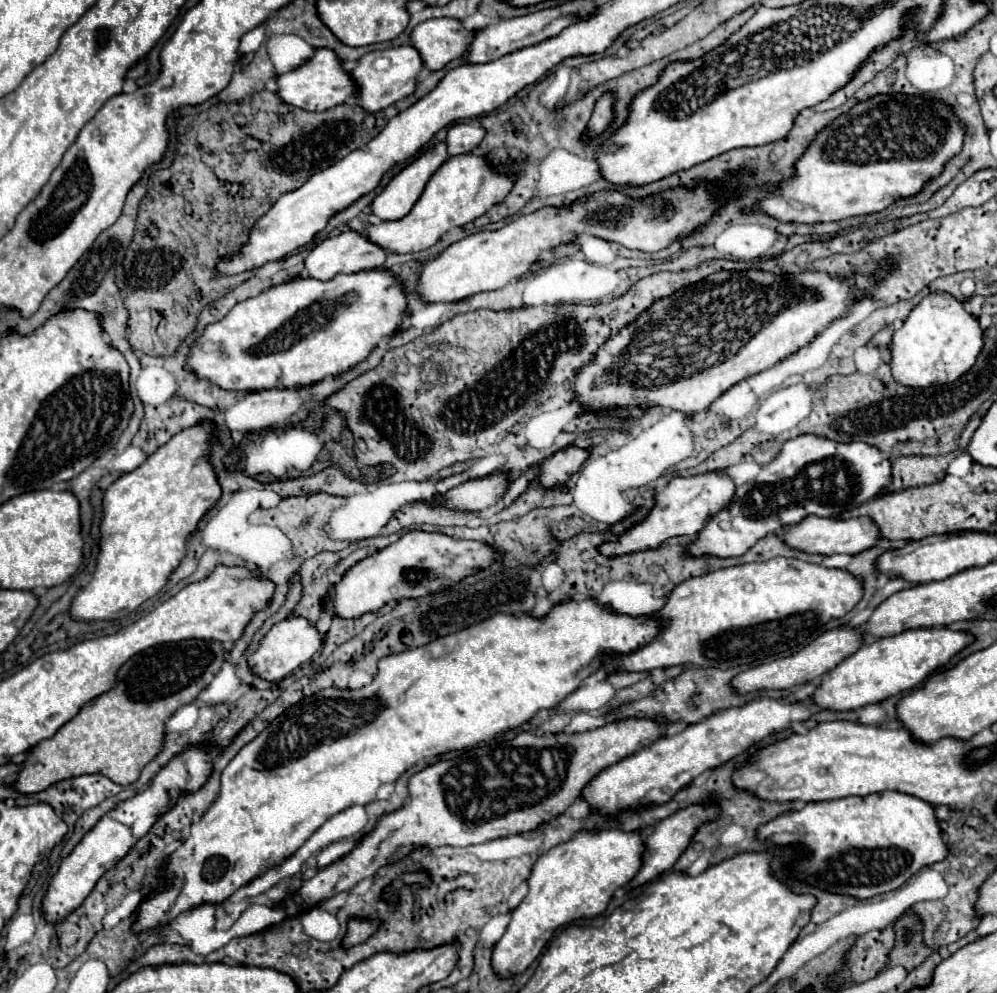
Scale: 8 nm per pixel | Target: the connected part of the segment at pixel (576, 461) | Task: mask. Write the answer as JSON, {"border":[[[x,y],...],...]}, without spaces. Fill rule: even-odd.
{"border":[[[578,447],[562,449],[562,451],[554,453],[550,459],[542,461],[538,481],[544,487],[554,487],[554,485],[566,483],[566,479],[580,469],[580,465],[586,461],[586,457],[588,457],[586,449],[578,449]]]}

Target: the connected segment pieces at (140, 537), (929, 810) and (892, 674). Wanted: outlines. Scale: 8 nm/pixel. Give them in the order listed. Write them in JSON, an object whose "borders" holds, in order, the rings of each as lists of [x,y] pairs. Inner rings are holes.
{"borders":[[[[204,421],[174,435],[140,467],[118,477],[102,497],[100,553],[90,583],[70,605],[74,621],[112,621],[154,597],[186,555],[186,539],[202,515],[218,503],[220,485],[208,463],[212,423]]],[[[898,791],[872,793],[868,797],[844,797],[836,801],[808,803],[804,809],[784,813],[772,819],[772,823],[760,827],[758,837],[780,845],[804,843],[810,849],[810,857],[794,865],[794,879],[806,881],[830,893],[852,895],[858,899],[870,899],[874,895],[894,891],[902,887],[916,871],[942,861],[950,853],[944,833],[940,829],[940,821],[934,813],[934,807],[914,795],[906,795]]],[[[948,627],[910,629],[892,637],[870,641],[820,679],[822,683],[814,693],[814,701],[834,711],[852,711],[870,703],[880,703],[892,695],[900,695],[920,685],[972,641],[974,635],[968,631],[952,631]]]]}

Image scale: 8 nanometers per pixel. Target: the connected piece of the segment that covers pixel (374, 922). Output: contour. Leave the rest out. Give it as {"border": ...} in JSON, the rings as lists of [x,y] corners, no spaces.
{"border":[[[350,919],[342,947],[350,949],[354,945],[364,943],[368,937],[372,937],[380,929],[380,925],[382,925],[380,919]]]}

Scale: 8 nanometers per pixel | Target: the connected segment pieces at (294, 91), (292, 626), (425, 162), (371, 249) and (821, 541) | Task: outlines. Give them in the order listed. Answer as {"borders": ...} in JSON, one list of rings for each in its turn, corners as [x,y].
{"borders":[[[[316,49],[314,55],[298,69],[276,75],[276,85],[278,85],[276,93],[284,103],[300,107],[304,111],[326,111],[330,107],[344,103],[348,97],[356,95],[356,87],[350,75],[342,69],[340,59],[330,49]]],[[[286,617],[284,621],[278,621],[260,641],[258,649],[248,657],[248,667],[254,675],[258,675],[264,681],[282,681],[286,675],[290,675],[294,669],[298,669],[302,663],[310,661],[312,655],[322,645],[322,633],[308,623],[304,617]]],[[[436,143],[426,149],[420,157],[408,163],[400,173],[396,173],[388,185],[370,203],[372,215],[382,221],[402,219],[414,207],[416,199],[424,191],[424,183],[436,173],[440,163],[448,159],[446,143]]],[[[344,231],[336,237],[330,237],[326,241],[322,241],[320,245],[316,245],[310,255],[304,261],[304,273],[302,277],[312,277],[312,279],[320,279],[320,281],[328,281],[334,279],[340,273],[356,273],[356,271],[364,271],[364,269],[376,269],[382,267],[386,261],[386,251],[374,243],[370,243],[362,233],[358,231]]],[[[806,517],[804,521],[784,527],[780,531],[786,545],[806,551],[810,555],[822,553],[822,555],[834,555],[834,553],[846,553],[846,555],[858,555],[866,549],[872,549],[880,541],[880,529],[872,519],[858,517],[858,519],[824,519],[824,517]]]]}

